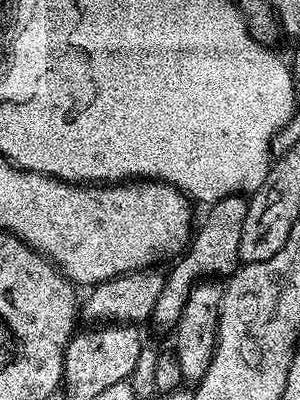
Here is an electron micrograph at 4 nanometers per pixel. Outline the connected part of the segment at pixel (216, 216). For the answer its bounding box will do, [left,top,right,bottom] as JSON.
[151,193,248,330]

